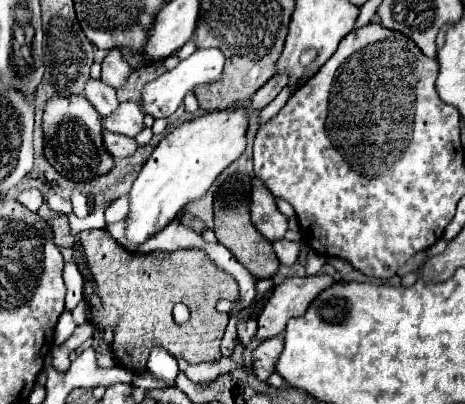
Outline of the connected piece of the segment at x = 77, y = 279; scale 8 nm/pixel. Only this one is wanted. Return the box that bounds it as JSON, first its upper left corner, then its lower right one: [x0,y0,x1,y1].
[64,262,84,310]

